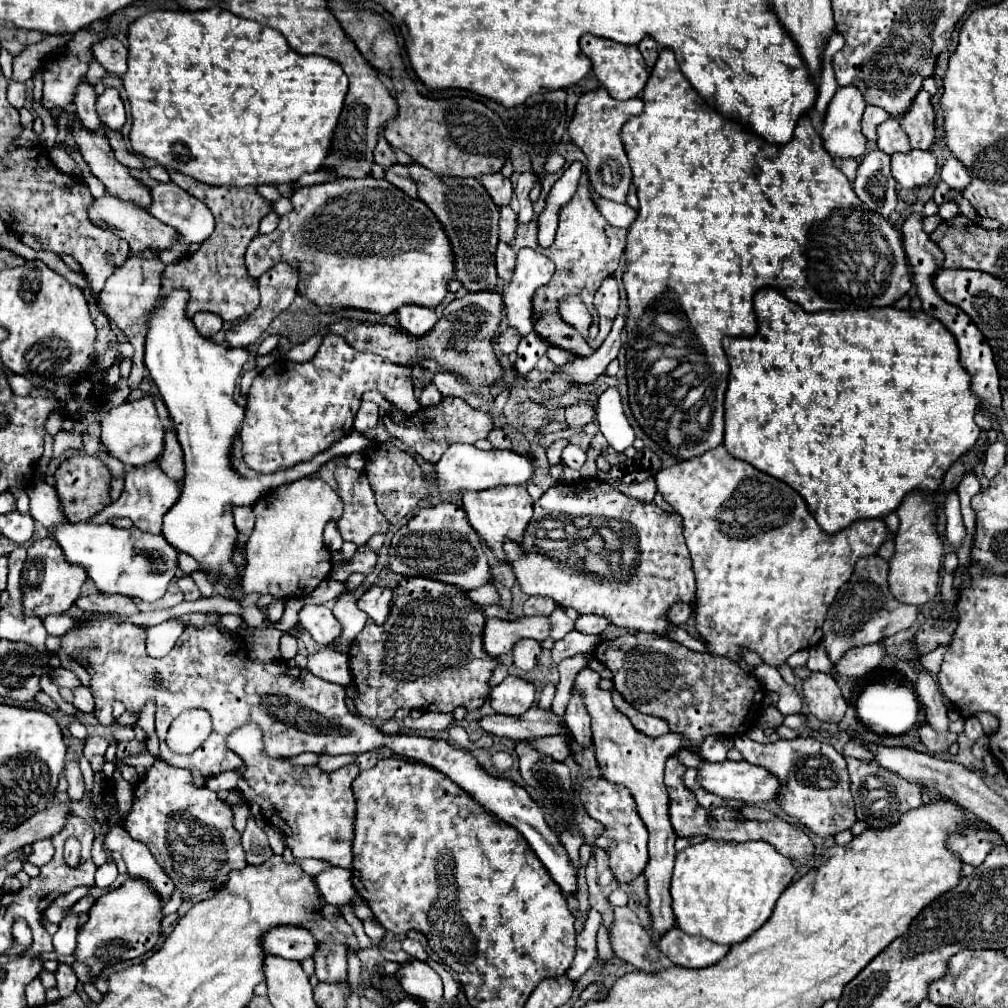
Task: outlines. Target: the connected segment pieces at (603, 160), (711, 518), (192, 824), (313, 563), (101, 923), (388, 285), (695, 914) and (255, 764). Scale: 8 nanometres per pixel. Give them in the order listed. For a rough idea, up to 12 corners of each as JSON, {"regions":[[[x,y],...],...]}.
{"regions":[[[581,95],[569,137],[591,189],[625,203],[631,169],[619,131],[639,97]],[[723,445],[663,467],[711,655],[817,645],[881,519],[835,535]],[[157,761],[127,833],[175,887],[247,867],[231,807]],[[321,477],[253,505],[243,595],[305,597],[331,571],[343,513]],[[143,879],[101,895],[71,967],[91,983],[157,945],[163,903]],[[385,179],[301,187],[245,253],[321,313],[437,307],[449,239]],[[767,841],[677,853],[677,927],[719,945],[755,933],[795,865]],[[255,723],[225,743],[237,791],[293,857],[351,869],[351,763],[293,769]]]}

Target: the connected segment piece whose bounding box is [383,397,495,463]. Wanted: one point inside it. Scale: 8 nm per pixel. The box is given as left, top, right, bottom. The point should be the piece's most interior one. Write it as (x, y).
(430, 431)

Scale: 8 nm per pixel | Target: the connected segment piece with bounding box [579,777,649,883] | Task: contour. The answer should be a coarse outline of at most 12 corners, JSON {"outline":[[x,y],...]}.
{"outline":[[581,783],[579,801],[603,825],[595,845],[619,883],[647,867],[649,831],[623,785]]}

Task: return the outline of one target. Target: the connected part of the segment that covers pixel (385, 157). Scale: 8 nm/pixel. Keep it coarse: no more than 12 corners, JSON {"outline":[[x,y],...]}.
{"outline":[[383,135],[375,147],[375,163],[383,169],[397,163]]}

